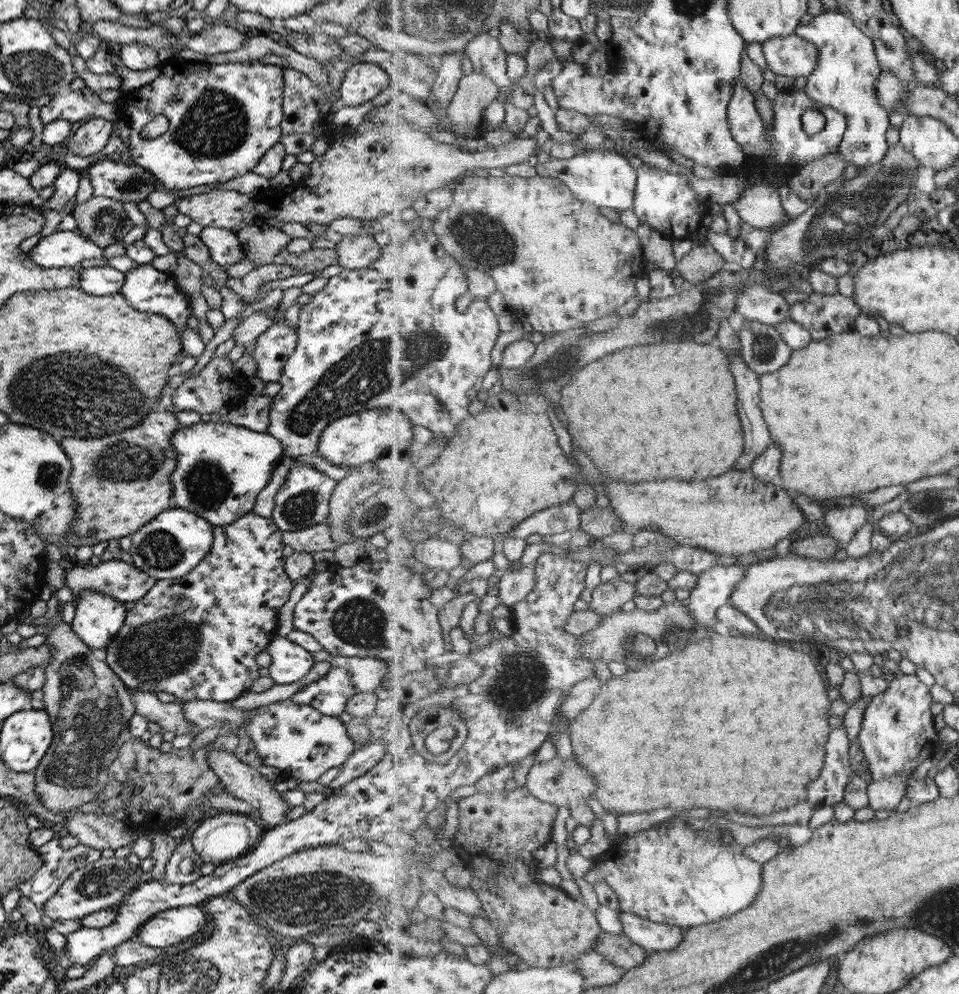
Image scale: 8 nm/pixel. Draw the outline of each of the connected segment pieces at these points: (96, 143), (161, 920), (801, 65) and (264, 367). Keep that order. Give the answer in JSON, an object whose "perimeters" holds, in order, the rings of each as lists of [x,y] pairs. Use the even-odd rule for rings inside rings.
{"perimeters":[[[[91,118],[69,135],[64,147],[75,156],[91,156],[99,152],[109,140],[115,121],[103,118]]],[[[197,905],[162,910],[139,927],[135,941],[165,949],[203,932],[206,924],[207,917]]],[[[796,32],[786,37],[772,38],[760,45],[775,75],[790,76],[802,83],[818,67],[818,46]]],[[[265,305],[259,312],[273,317],[273,324],[261,332],[253,344],[252,357],[257,366],[256,377],[265,383],[277,382],[281,368],[296,346],[296,328],[287,326],[281,308]]]]}

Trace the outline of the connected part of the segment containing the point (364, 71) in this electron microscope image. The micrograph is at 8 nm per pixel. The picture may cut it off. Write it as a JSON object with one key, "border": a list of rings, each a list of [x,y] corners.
{"border":[[[356,60],[343,71],[339,102],[343,107],[357,106],[368,100],[376,102],[386,97],[387,86],[387,75],[379,65]]]}

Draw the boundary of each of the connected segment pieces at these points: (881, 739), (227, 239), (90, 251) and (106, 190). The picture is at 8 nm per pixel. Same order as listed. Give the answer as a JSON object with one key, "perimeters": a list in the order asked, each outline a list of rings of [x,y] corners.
{"perimeters":[[[[897,674],[897,678],[893,678],[893,690],[891,690],[891,692],[885,691],[880,695],[870,698],[871,701],[864,713],[862,729],[859,731],[858,736],[860,748],[864,753],[864,758],[868,763],[868,768],[874,781],[883,780],[893,775],[908,774],[907,795],[905,795],[905,798],[910,800],[911,806],[933,802],[933,800],[940,798],[940,791],[935,780],[916,780],[912,776],[913,772],[919,768],[919,764],[921,764],[925,758],[933,758],[941,746],[939,734],[937,730],[935,730],[935,722],[933,721],[935,716],[933,716],[933,712],[931,712],[931,708],[933,708],[933,696],[931,696],[931,690],[929,688],[930,687],[921,682],[916,675]]],[[[205,227],[198,234],[200,241],[208,248],[210,260],[228,266],[244,258],[242,244],[236,233],[217,227]]],[[[78,228],[75,231],[57,231],[39,239],[26,252],[28,259],[43,268],[70,268],[79,261],[99,258],[97,248]]],[[[103,160],[91,165],[87,170],[92,194],[106,197],[118,204],[145,200],[153,192],[153,183],[158,180],[148,170],[139,165]]]]}

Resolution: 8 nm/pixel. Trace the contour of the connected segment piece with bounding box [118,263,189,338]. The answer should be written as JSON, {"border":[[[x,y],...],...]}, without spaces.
{"border":[[[149,263],[135,265],[124,272],[124,281],[118,288],[118,293],[127,301],[129,307],[139,313],[161,315],[167,318],[167,321],[173,322],[177,335],[181,337],[185,320],[189,316],[189,303],[175,284],[172,274],[156,270]]]}

